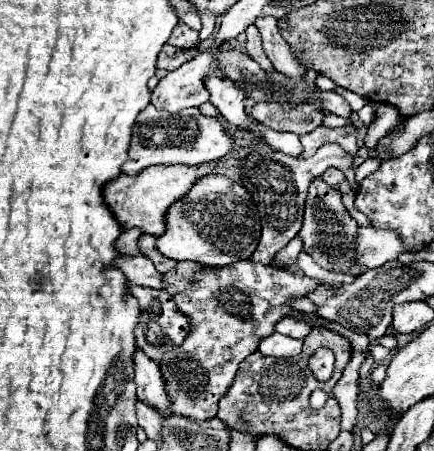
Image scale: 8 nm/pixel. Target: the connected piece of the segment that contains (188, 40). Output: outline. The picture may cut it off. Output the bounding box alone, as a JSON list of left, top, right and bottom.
[169,21,201,49]

